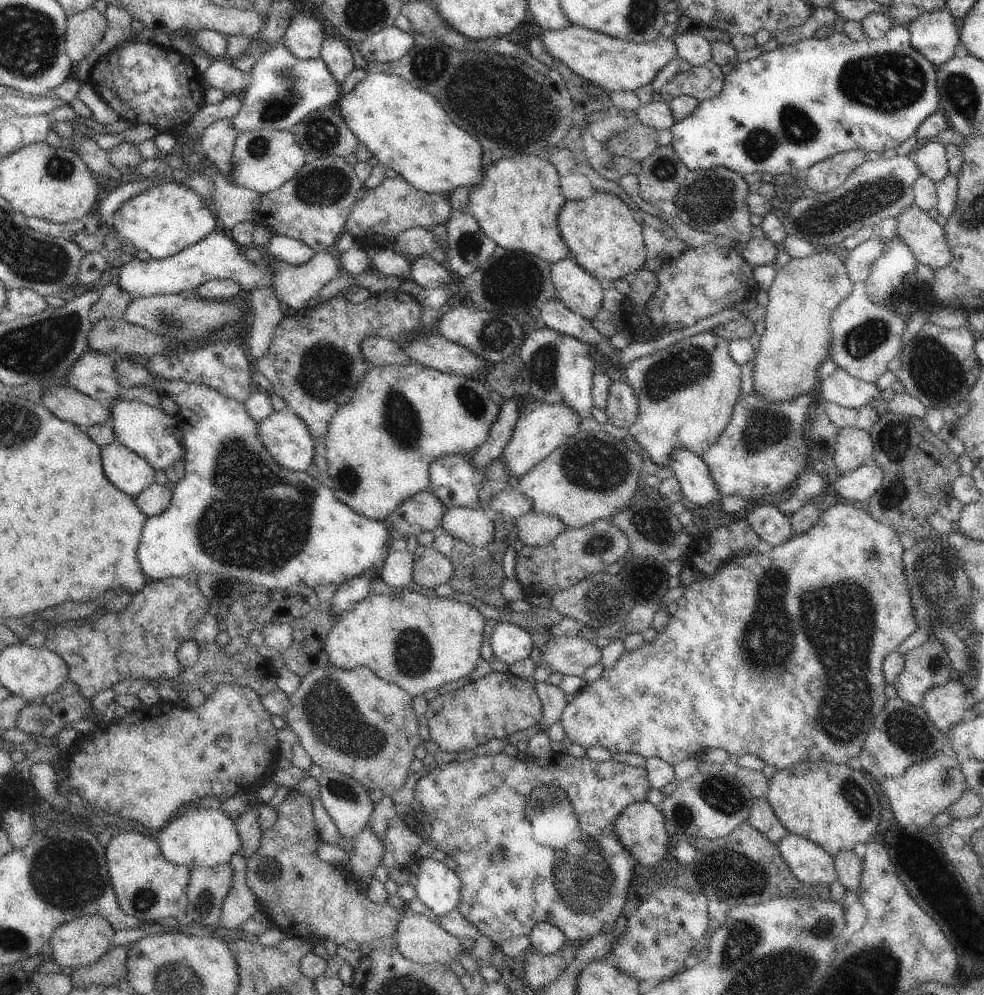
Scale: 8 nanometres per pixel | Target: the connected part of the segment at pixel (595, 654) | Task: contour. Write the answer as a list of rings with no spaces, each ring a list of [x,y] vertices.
[[[579,636],[552,637],[541,648],[541,660],[535,666],[532,680],[539,683],[546,683],[547,677],[550,674],[556,674],[556,672],[562,675],[569,674],[583,677],[584,672],[586,672],[588,668],[600,662],[600,657],[601,649],[595,646],[594,640]]]

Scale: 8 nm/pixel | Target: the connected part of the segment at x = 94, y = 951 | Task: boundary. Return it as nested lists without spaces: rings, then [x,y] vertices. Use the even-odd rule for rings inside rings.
[[[92,914],[62,924],[54,932],[48,946],[51,948],[51,957],[56,964],[60,964],[64,968],[70,967],[72,970],[76,970],[101,960],[102,956],[107,954],[109,948],[111,948],[114,935],[114,928],[112,928],[104,916]]]

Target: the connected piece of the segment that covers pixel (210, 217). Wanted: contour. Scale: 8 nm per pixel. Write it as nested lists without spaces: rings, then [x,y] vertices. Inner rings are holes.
[[[169,182],[148,188],[124,202],[111,217],[109,226],[113,234],[137,251],[148,252],[154,260],[164,260],[195,246],[214,232],[216,214],[200,194],[182,184]]]

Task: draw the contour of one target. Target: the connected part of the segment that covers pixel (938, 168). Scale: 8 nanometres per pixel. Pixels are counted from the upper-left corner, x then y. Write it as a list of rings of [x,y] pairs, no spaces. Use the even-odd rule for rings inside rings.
[[[938,141],[921,143],[912,154],[912,159],[919,166],[921,174],[929,176],[936,184],[949,173],[946,147]]]

